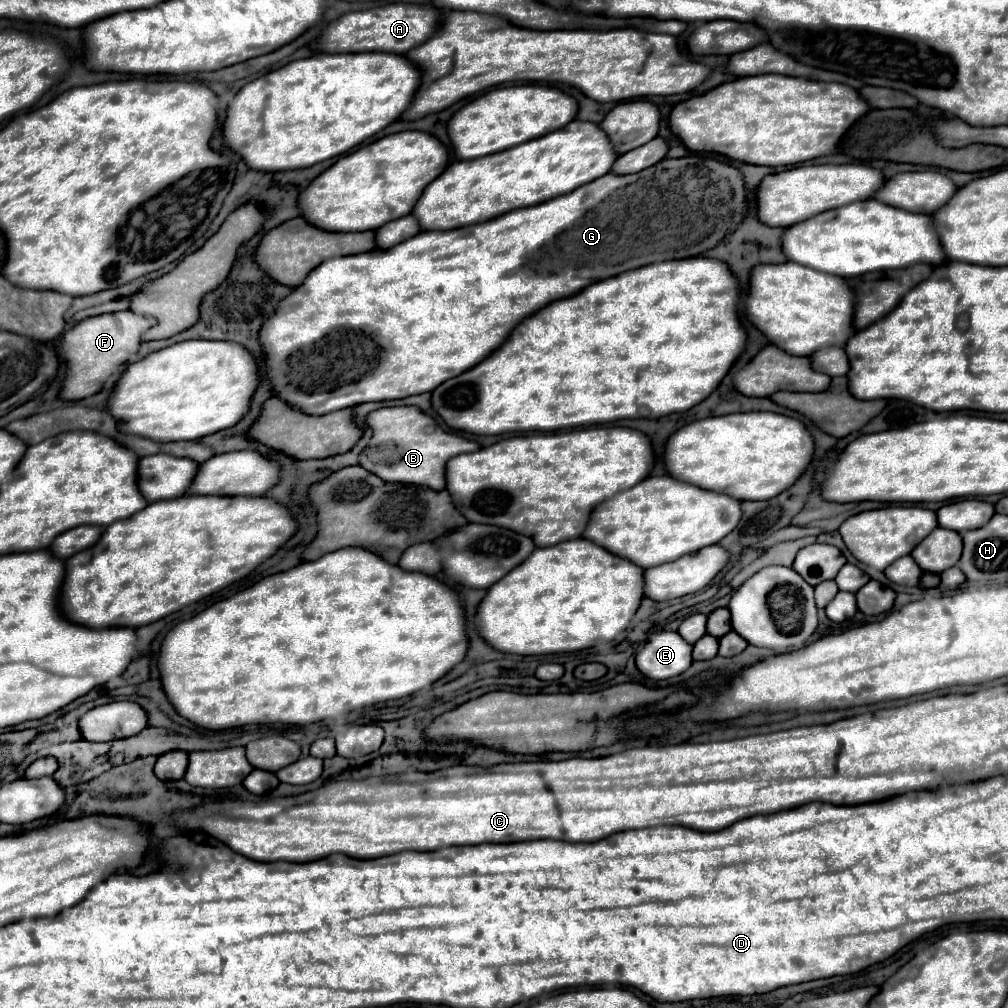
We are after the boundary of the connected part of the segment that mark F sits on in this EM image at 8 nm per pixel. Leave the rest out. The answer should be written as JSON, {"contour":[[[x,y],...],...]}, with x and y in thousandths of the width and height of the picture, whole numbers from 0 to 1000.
{"contour":[[[131,308],[99,312],[93,315],[85,315],[75,325],[63,331],[63,337],[58,341],[58,349],[67,359],[67,373],[63,377],[62,395],[63,397],[81,397],[95,389],[99,389],[107,379],[113,381],[119,371],[119,363],[123,363],[131,351],[139,347],[143,341],[143,329],[149,327],[155,317],[135,312]]]}

